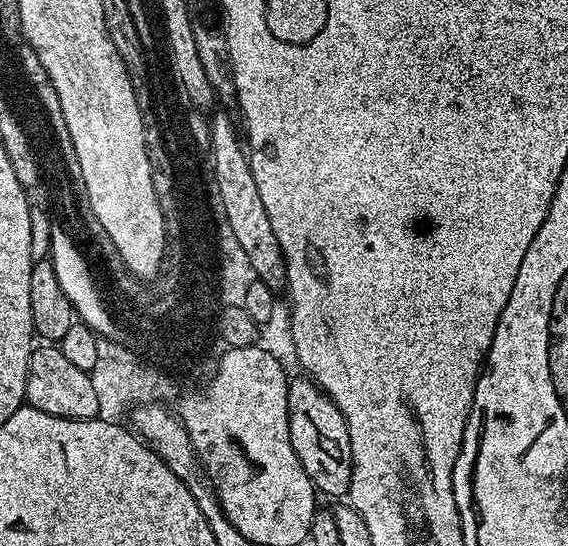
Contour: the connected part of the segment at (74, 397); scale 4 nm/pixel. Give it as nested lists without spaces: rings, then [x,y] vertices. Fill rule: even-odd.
[[[41,344],[34,349],[27,364],[25,402],[28,405],[39,408],[39,412],[47,412],[51,416],[87,420],[98,417],[99,401],[96,392],[90,372],[75,368],[75,365],[63,356],[60,345]]]

